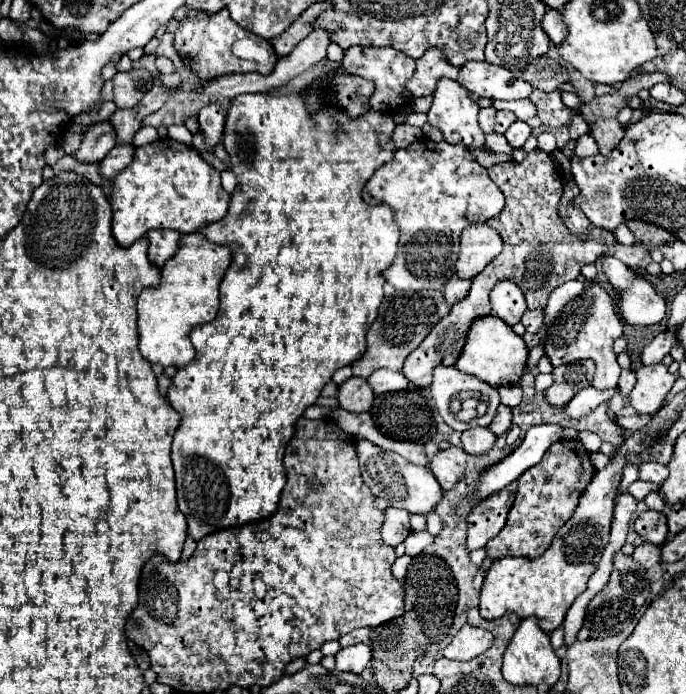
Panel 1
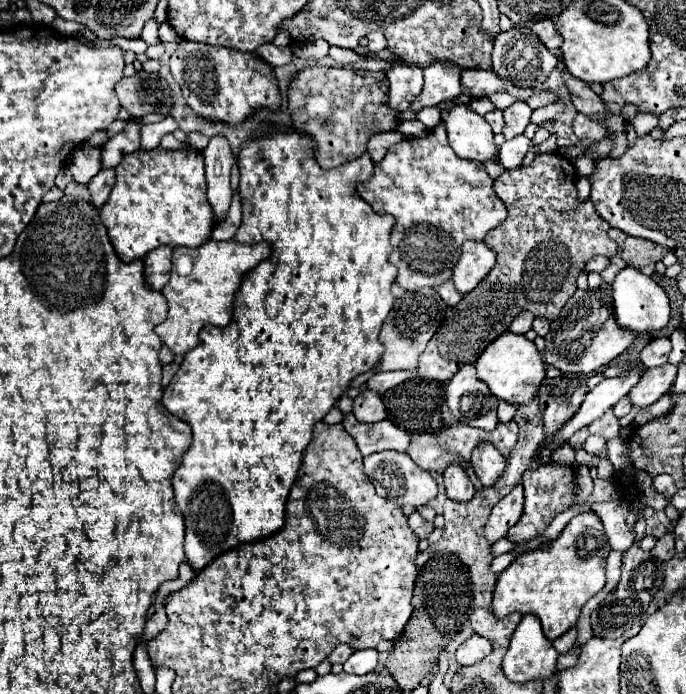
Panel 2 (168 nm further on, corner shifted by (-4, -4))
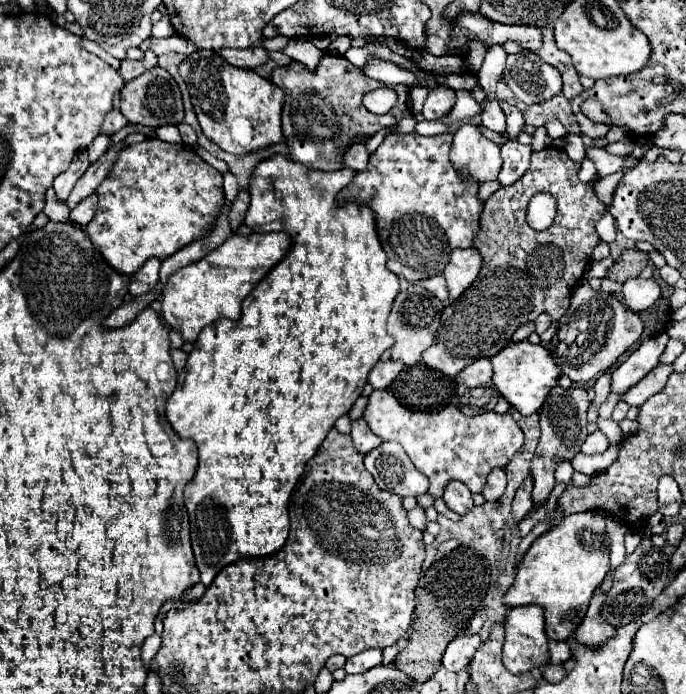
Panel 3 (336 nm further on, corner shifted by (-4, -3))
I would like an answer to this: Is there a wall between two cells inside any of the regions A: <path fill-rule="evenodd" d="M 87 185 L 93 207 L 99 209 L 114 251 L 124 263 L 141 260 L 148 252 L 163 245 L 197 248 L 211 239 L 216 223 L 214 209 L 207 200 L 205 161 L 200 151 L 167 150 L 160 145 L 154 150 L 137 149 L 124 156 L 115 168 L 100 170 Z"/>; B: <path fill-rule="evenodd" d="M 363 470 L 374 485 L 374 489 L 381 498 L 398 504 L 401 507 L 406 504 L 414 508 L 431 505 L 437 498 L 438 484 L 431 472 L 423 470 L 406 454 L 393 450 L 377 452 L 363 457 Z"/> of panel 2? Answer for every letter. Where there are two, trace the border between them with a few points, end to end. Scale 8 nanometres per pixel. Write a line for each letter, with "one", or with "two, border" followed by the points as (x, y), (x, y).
A: two, border (115, 168), (115, 181), (109, 191), (109, 196), (99, 209)
B: one

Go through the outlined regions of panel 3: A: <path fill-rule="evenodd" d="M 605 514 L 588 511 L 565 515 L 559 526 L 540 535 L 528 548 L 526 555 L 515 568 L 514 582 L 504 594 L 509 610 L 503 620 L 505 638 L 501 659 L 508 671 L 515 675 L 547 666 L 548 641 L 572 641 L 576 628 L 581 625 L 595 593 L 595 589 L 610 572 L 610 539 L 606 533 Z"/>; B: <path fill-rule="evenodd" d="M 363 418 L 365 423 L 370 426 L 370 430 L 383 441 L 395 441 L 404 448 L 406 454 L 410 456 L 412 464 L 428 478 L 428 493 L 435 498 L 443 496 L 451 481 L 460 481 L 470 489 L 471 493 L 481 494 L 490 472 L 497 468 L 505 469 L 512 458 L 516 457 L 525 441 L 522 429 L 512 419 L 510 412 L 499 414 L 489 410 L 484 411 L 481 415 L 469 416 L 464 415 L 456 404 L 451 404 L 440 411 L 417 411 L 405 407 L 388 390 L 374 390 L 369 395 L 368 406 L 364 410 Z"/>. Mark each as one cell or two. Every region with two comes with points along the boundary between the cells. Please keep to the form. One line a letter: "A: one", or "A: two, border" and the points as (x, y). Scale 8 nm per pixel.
A: two, border (509, 608), (521, 604), (538, 604), (543, 609), (544, 632), (548, 640)
B: one

